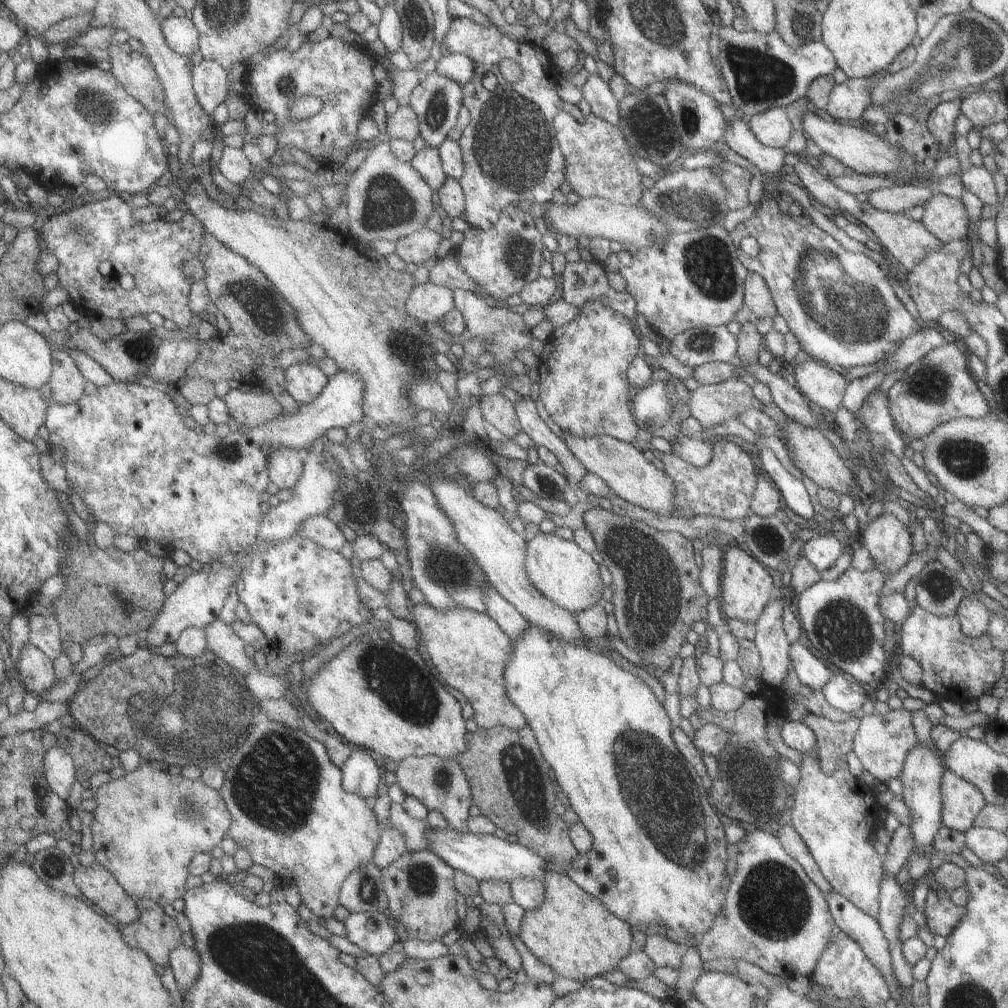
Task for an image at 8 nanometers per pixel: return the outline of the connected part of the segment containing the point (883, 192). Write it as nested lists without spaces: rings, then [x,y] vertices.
[[[904,184],[878,188],[868,193],[868,202],[877,210],[908,212],[914,206],[924,205],[933,196],[932,190],[920,185]]]

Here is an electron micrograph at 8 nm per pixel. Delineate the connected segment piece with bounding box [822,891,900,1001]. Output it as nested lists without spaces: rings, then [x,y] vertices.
[[[823,892],[824,900],[828,904],[828,910],[834,918],[836,926],[842,935],[850,936],[858,942],[858,946],[862,948],[862,952],[866,954],[866,958],[876,964],[876,968],[882,972],[882,976],[886,978],[888,986],[890,986],[891,998],[898,1000],[898,984],[892,972],[892,960],[890,960],[890,952],[888,952],[888,942],[880,932],[880,926],[876,924],[876,920],[861,912],[852,902],[849,902],[833,892]]]

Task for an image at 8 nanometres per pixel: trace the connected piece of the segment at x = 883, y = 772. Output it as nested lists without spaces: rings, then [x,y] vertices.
[[[896,703],[888,714],[882,715],[875,711],[859,720],[858,730],[852,740],[852,752],[858,757],[866,772],[884,783],[901,774],[904,758],[916,744],[920,742],[912,725],[912,714]]]

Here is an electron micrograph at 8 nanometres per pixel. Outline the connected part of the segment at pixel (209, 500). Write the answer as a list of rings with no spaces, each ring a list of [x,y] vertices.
[[[340,372],[331,376],[323,395],[309,404],[300,406],[300,412],[285,414],[268,420],[260,426],[242,428],[221,438],[218,434],[206,434],[204,427],[192,423],[189,416],[176,411],[172,389],[154,383],[114,384],[98,387],[95,394],[84,394],[74,404],[54,402],[48,412],[47,424],[51,443],[63,445],[68,450],[66,470],[74,491],[78,492],[96,523],[110,526],[116,535],[130,535],[139,540],[162,540],[164,548],[182,549],[192,559],[213,563],[233,552],[244,554],[260,534],[266,511],[262,510],[262,498],[270,486],[270,456],[274,450],[290,449],[308,451],[328,430],[334,427],[348,428],[355,422],[366,421],[364,398],[366,380],[358,372]]]

